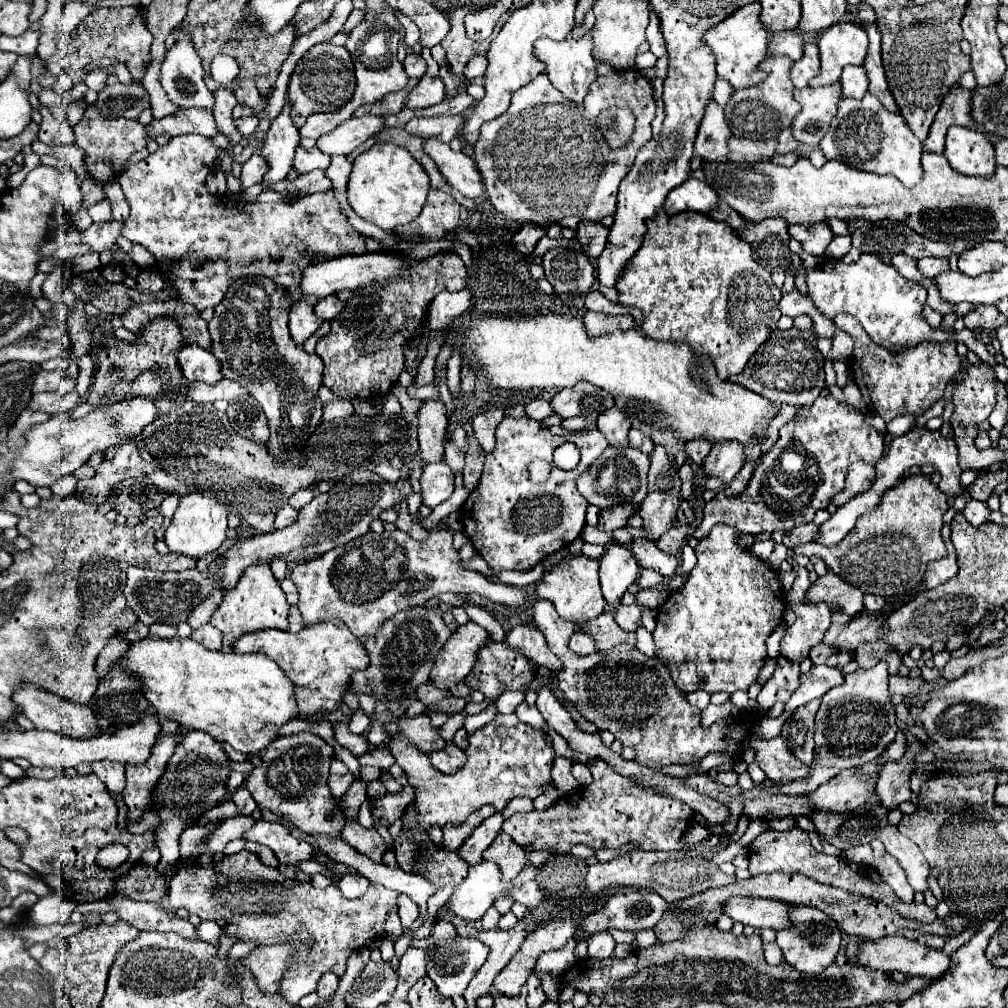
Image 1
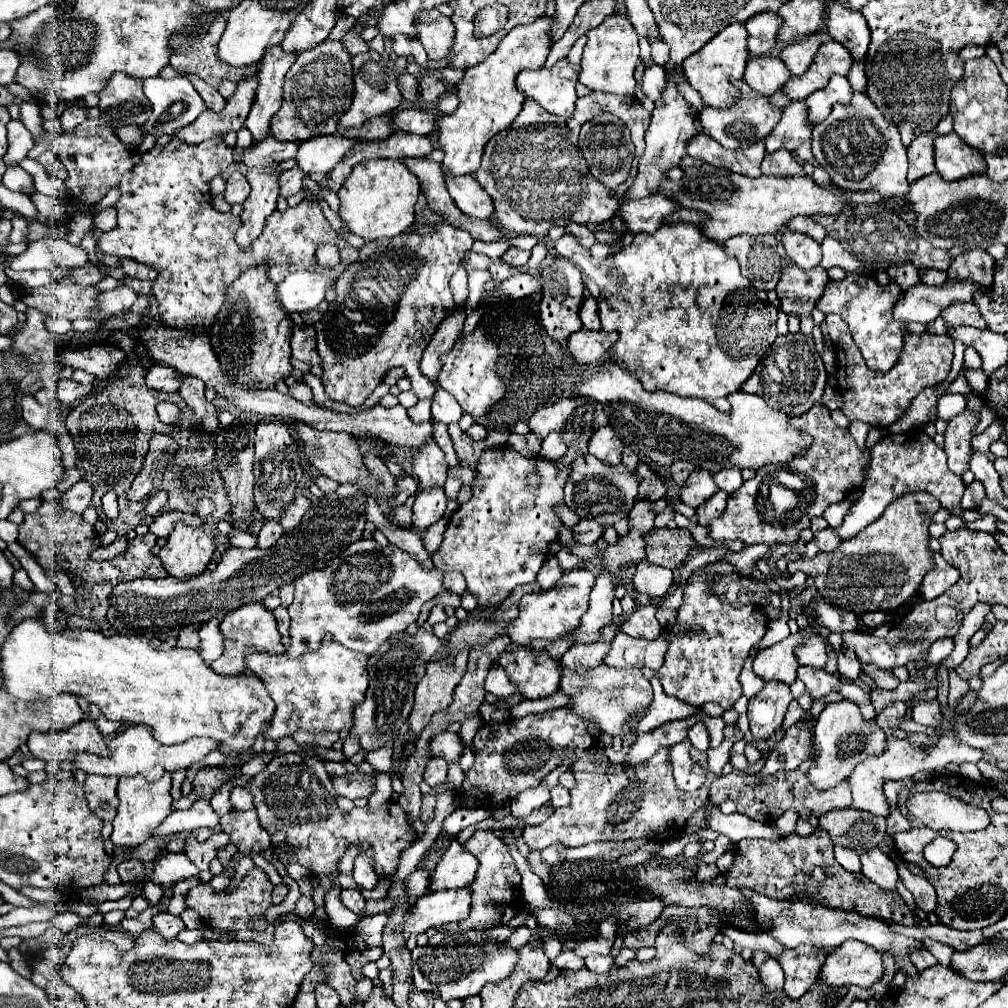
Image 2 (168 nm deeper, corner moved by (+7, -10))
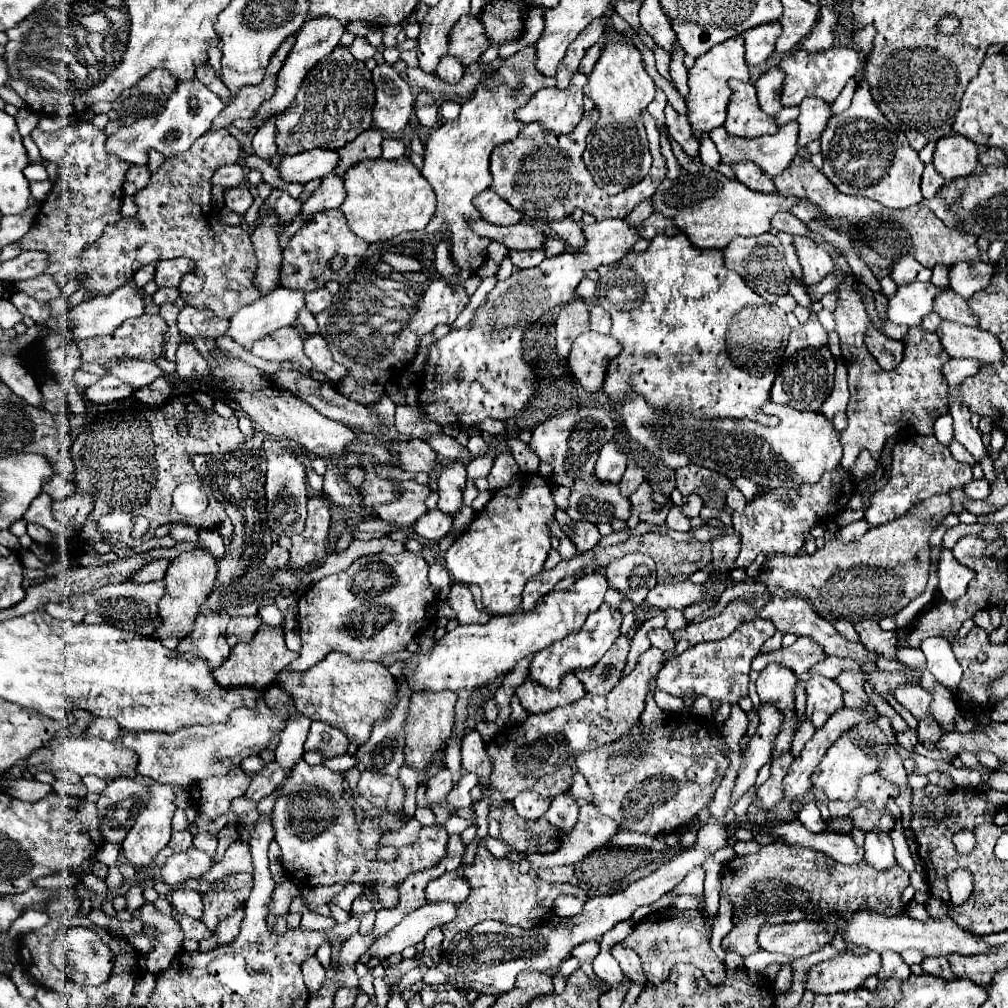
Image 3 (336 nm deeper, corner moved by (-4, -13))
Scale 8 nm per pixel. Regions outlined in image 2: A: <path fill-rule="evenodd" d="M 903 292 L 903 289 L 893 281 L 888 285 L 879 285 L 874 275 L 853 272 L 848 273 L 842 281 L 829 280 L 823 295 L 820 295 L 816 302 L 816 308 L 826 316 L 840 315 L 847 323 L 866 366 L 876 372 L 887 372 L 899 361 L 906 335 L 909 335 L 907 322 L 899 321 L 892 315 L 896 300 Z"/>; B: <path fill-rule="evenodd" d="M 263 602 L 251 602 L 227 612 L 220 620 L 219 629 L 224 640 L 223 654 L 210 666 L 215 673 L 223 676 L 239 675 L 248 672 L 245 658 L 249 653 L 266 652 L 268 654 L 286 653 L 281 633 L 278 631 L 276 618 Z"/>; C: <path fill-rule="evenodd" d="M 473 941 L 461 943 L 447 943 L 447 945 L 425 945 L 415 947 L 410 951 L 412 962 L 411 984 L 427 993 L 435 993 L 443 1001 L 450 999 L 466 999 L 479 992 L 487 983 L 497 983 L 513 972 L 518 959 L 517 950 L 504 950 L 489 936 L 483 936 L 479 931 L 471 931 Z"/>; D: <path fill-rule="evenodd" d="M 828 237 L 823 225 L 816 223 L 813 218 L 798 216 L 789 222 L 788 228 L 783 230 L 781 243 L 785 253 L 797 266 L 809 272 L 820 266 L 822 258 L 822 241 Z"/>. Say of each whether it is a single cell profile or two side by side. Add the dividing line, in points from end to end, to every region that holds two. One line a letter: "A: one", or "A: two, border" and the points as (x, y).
A: one
B: one
C: one
D: two, border (788, 228), (805, 232), (819, 243)

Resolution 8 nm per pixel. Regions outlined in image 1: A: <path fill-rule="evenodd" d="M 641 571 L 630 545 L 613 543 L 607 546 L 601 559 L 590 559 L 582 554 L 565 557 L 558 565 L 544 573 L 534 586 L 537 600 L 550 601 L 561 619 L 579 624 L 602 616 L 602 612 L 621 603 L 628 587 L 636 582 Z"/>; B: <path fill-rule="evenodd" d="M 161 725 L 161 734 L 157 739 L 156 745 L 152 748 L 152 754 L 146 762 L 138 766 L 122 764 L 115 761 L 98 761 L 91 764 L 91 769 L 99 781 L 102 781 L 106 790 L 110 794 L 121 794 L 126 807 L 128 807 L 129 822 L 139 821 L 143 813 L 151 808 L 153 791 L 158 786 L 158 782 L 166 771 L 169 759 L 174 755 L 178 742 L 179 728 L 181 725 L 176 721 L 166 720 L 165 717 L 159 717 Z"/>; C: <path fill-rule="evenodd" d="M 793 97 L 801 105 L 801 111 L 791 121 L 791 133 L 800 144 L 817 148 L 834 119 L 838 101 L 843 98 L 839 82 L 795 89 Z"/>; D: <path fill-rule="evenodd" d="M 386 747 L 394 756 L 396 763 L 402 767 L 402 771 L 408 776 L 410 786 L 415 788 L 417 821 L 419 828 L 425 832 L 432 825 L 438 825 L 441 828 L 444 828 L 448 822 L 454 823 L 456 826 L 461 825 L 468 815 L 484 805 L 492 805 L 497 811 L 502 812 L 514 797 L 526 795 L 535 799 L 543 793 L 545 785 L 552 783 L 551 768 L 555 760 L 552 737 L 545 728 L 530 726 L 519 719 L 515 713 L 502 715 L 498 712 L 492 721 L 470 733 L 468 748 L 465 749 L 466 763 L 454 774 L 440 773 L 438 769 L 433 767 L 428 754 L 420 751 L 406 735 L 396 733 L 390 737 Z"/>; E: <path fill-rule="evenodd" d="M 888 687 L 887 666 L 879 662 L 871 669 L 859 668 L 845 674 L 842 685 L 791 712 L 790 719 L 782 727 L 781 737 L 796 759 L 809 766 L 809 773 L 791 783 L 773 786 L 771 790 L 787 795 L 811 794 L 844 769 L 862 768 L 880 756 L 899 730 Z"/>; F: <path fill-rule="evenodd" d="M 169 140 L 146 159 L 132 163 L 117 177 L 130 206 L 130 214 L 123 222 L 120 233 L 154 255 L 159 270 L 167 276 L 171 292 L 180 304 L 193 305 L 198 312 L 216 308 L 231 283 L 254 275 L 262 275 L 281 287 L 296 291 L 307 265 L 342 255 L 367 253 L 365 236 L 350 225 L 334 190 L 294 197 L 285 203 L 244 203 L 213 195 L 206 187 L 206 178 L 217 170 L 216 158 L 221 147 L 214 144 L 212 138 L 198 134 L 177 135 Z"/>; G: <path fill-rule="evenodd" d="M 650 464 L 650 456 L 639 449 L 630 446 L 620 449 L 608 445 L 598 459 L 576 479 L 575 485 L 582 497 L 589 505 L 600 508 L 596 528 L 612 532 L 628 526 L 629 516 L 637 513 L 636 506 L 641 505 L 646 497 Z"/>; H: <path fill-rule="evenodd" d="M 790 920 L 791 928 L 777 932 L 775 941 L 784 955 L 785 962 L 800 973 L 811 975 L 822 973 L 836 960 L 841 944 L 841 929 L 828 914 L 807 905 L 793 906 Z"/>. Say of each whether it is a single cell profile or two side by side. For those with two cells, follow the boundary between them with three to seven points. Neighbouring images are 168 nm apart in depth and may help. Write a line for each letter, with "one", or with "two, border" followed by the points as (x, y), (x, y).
A: two, border (599, 559), (598, 579), (607, 606)
B: two, border (125, 764), (125, 784), (122, 793)
C: one
D: one
E: two, border (821, 699), (814, 716), (814, 750), (809, 765)
F: one
G: two, border (635, 507), (630, 504), (611, 504), (600, 510)
H: one

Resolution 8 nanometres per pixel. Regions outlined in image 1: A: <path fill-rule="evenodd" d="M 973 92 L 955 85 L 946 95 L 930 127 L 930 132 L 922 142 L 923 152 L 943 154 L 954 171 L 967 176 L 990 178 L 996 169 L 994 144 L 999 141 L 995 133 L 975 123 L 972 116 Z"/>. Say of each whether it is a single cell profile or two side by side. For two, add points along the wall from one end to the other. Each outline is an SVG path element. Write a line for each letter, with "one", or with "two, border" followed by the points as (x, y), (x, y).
A: two, border (993, 145), (979, 130), (954, 124), (946, 131), (943, 153)

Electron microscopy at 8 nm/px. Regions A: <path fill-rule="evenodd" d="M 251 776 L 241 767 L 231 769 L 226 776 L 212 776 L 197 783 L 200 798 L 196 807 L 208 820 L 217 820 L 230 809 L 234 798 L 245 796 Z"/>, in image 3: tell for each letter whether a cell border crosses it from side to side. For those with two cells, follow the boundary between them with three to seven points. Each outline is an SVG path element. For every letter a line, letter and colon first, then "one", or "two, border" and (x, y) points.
A: one

